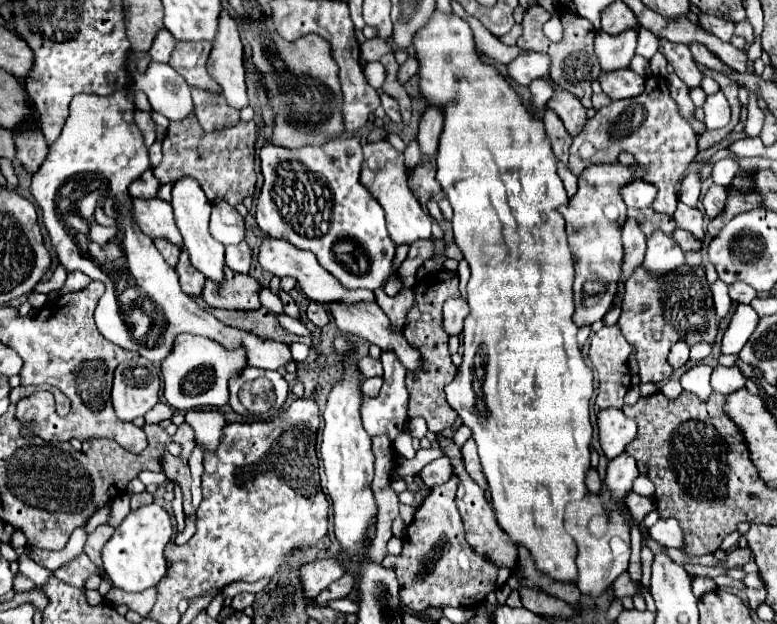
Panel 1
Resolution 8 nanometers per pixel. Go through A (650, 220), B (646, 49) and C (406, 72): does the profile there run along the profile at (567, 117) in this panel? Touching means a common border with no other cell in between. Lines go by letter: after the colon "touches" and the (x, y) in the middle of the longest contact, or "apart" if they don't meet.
A: apart
B: apart
C: apart

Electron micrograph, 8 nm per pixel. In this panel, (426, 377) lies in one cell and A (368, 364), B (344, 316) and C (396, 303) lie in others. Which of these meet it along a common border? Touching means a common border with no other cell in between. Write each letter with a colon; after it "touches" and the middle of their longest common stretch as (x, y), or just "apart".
A: apart
B: touches (413, 348)
C: touches (408, 309)

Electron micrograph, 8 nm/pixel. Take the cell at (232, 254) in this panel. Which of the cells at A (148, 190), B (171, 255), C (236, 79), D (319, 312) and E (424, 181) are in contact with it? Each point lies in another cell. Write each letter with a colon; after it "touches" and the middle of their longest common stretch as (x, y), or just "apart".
A: apart
B: apart
C: apart
D: apart
E: apart

